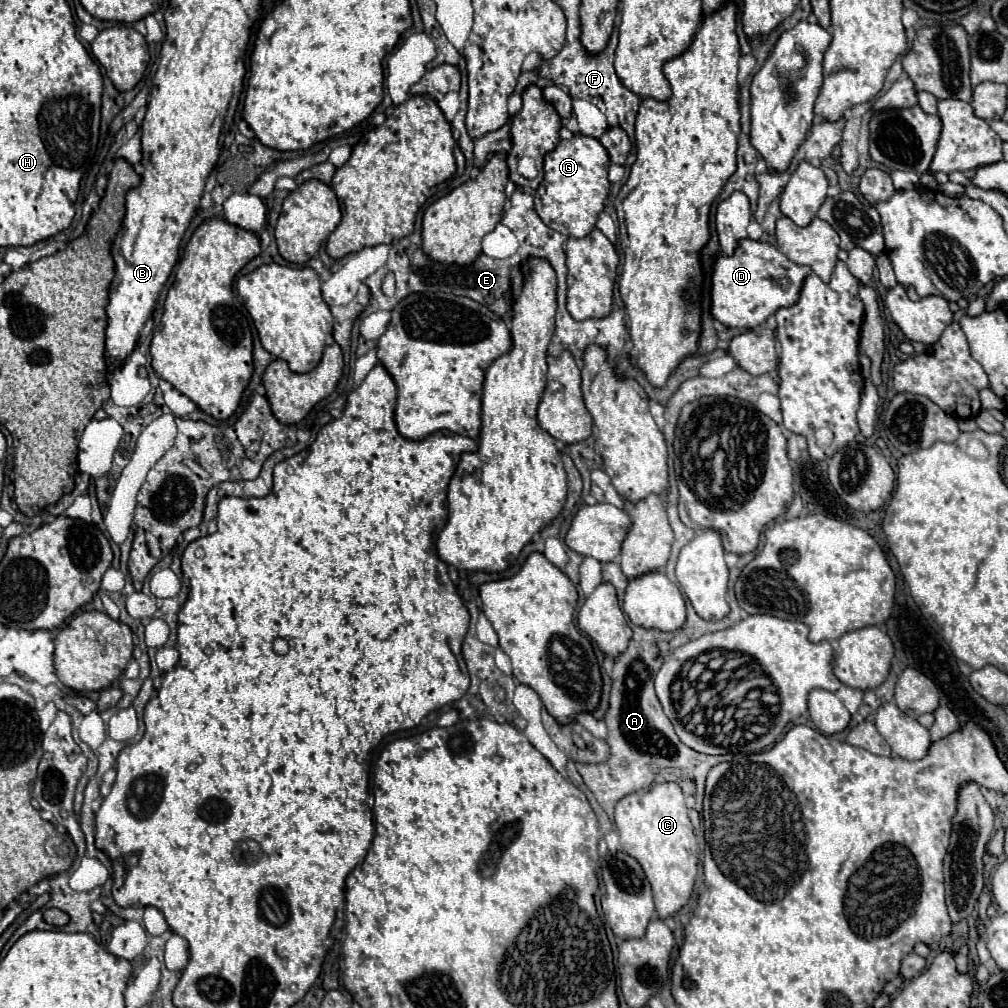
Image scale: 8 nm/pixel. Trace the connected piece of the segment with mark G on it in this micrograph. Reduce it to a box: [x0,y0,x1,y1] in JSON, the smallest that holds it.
[535,134,609,238]

